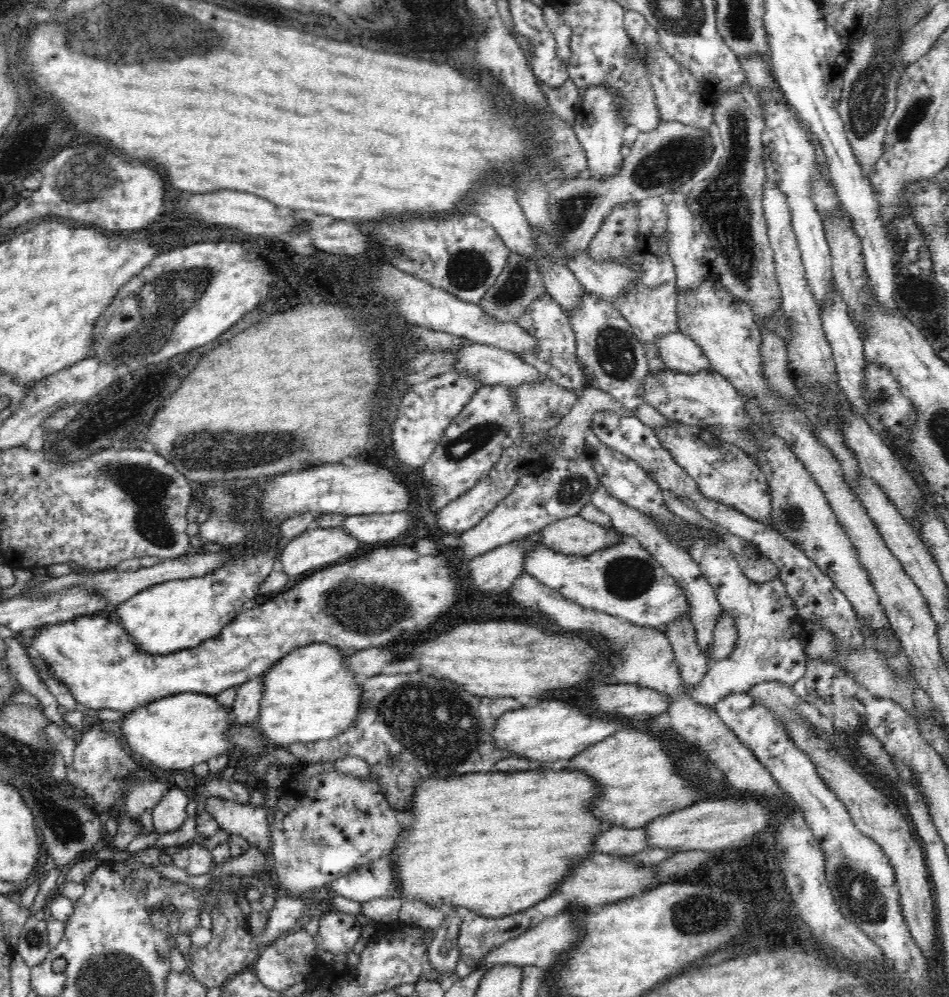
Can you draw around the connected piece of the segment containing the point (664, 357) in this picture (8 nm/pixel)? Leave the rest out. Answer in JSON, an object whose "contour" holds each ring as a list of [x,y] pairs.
{"contour":[[[680,332],[662,335],[653,344],[657,346],[657,356],[669,369],[682,373],[714,371],[700,345]]]}

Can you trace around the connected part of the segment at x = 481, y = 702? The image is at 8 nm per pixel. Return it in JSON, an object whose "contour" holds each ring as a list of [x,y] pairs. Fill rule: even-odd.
{"contour":[[[378,674],[378,676],[370,676],[370,678],[362,681],[362,699],[359,713],[357,714],[357,721],[354,721],[344,732],[341,732],[334,738],[328,740],[317,740],[313,743],[292,743],[287,746],[288,752],[306,766],[314,765],[321,762],[335,762],[337,759],[345,759],[348,757],[358,757],[364,759],[366,764],[371,768],[371,772],[374,772],[378,778],[376,782],[380,785],[381,791],[385,792],[385,799],[389,802],[390,808],[401,810],[404,808],[410,808],[413,799],[413,792],[416,790],[417,782],[424,779],[436,778],[448,779],[453,776],[468,775],[473,773],[487,772],[490,773],[490,768],[496,766],[500,760],[507,758],[510,755],[510,751],[500,751],[496,749],[496,744],[493,739],[493,728],[497,723],[498,717],[504,712],[516,710],[526,706],[522,704],[520,700],[510,697],[498,697],[488,698],[488,696],[472,695],[464,690],[460,690],[458,684],[452,684],[448,680],[436,680],[436,678],[430,678],[430,676],[424,676],[424,674],[392,674],[392,676],[386,674]]]}

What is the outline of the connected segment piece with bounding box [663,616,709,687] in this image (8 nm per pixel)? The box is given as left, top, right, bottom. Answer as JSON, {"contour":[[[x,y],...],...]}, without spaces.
{"contour":[[[682,616],[670,622],[663,634],[672,644],[683,682],[688,687],[699,686],[709,670],[708,658],[696,643],[696,630],[690,618]]]}

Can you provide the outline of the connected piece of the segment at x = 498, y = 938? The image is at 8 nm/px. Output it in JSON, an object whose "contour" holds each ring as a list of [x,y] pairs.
{"contour":[[[526,911],[515,912],[501,917],[488,917],[476,914],[475,912],[468,912],[463,918],[462,924],[458,931],[458,946],[459,946],[459,959],[455,968],[455,974],[458,978],[468,976],[472,970],[480,969],[479,962],[485,954],[493,948],[503,945],[505,942],[518,938],[524,934],[529,928],[530,916]]]}

